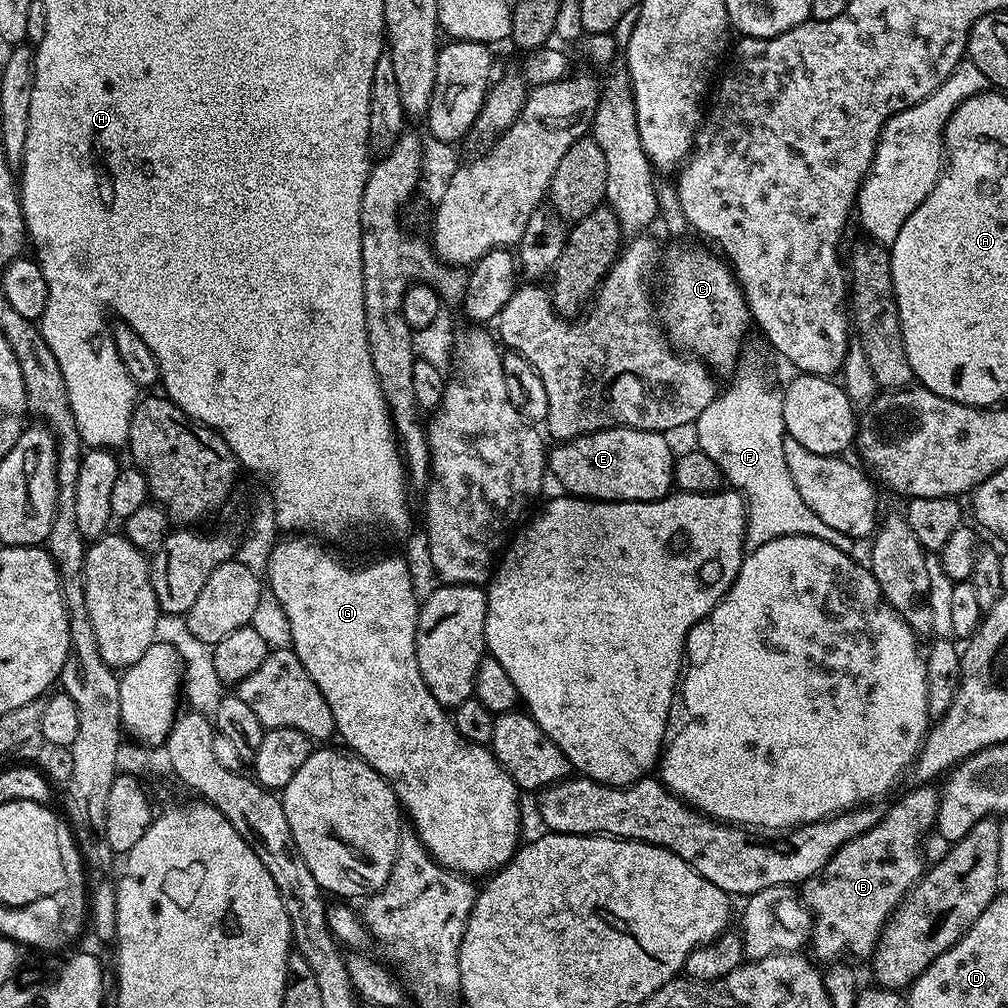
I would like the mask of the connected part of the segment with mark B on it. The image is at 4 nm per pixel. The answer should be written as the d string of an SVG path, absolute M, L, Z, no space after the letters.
M924 782L916 787L920 788L910 789L889 812L885 811L881 815L880 821L875 826L866 830L866 834L846 842L846 846L838 849L834 858L826 862L823 870L804 881L802 899L812 914L810 949L812 948L811 955L817 961L820 959L832 962L837 958L848 956L871 957L876 951L876 943L880 941L880 933L884 931L884 926L892 917L892 913L924 875L926 861L922 845L924 837L936 827L940 792L937 785L932 782Z

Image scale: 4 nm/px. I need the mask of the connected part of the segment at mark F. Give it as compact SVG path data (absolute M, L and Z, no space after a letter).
M749 333L740 347L739 360L732 373L735 381L726 392L721 391L714 402L702 410L694 425L695 447L714 458L725 481L743 496L748 506L748 521L744 527L744 546L748 550L766 546L766 542L774 542L774 538L783 536L813 536L822 542L833 542L838 536L831 526L826 526L826 522L818 518L818 514L814 514L814 510L810 510L810 506L806 506L806 502L802 502L802 494L798 494L798 486L794 486L794 478L790 478L790 470L786 467L786 454L782 454L786 435L785 418L782 415L784 393L769 382L766 374L766 366L774 361L773 356L772 345L761 333Z

